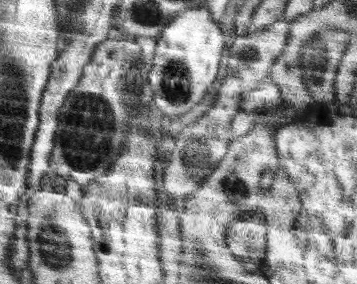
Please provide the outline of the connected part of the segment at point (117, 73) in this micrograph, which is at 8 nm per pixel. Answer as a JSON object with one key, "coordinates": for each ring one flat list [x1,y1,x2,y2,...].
{"coordinates":[[110,36,94,48,90,61,83,67,82,77,72,93,68,93,60,113,58,127,53,141,50,157,50,172,61,175,66,180,72,179,84,189,96,178,107,173,115,159,120,155,120,148,127,141,128,123,137,125,141,131,150,135,158,133,161,139,162,129,168,123,148,102,148,115,132,117,128,115,128,105,136,104,138,97,128,97,124,89,128,86,128,73,144,75,146,78,147,58,153,57,157,38,138,37,117,38]]}

